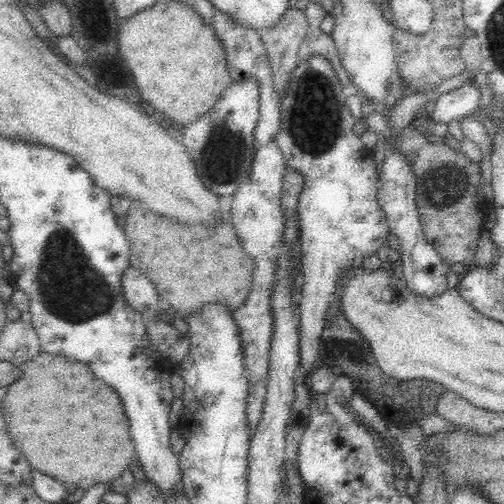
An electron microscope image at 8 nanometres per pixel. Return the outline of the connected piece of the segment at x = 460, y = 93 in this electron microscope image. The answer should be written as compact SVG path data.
M469 81L464 83L459 88L450 90L449 92L442 93L434 104L433 112L431 114L431 119L434 122L442 122L447 124L450 120L454 118L462 118L462 116L467 116L471 114L476 108L478 108L480 98L480 89L474 85L474 81Z

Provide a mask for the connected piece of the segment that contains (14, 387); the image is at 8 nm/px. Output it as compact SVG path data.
M42 351L33 359L18 365L18 369L22 371L22 376L6 386L2 416L12 442L26 455L32 468L61 480L66 486L74 484L83 490L100 482L111 482L129 470L132 460L136 460L136 454L122 400L108 384L96 380L93 370L86 364L68 360L67 356Z

